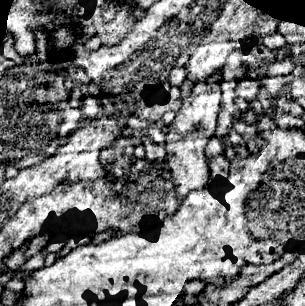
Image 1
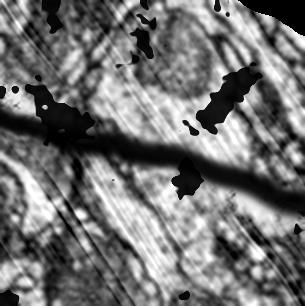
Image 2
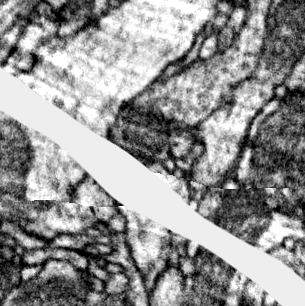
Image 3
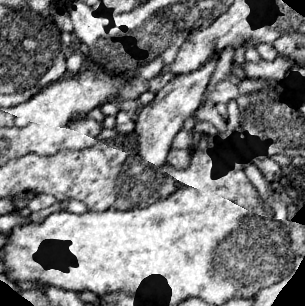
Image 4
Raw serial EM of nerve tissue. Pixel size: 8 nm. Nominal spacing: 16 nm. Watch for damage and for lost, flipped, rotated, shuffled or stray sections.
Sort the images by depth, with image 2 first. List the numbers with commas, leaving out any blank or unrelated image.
2, 4, 3, 1

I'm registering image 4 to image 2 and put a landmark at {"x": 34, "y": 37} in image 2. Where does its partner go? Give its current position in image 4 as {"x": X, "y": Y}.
{"x": 291, "y": 119}

